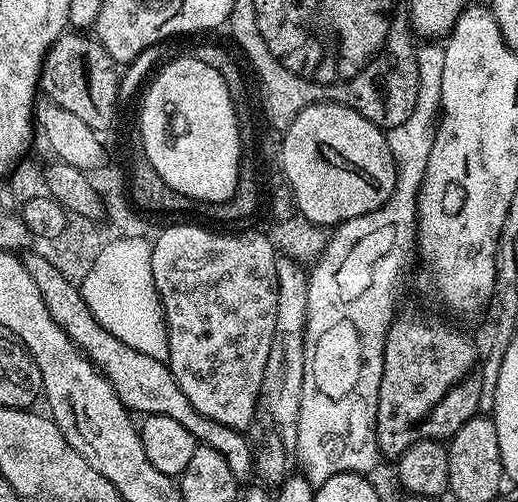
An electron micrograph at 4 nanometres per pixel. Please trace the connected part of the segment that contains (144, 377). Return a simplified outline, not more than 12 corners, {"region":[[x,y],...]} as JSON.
{"region":[[40,255],[24,260],[52,319],[134,415],[166,413],[255,480],[243,430],[200,415],[166,361],[120,343],[81,288]]}

